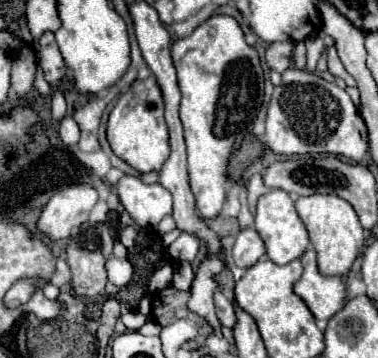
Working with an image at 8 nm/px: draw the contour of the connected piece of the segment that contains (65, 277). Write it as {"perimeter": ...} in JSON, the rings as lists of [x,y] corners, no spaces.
{"perimeter":[[[57,260],[57,266],[55,266],[55,272],[53,272],[53,276],[51,276],[51,282],[55,284],[55,286],[67,286],[69,282],[71,282],[71,272],[69,272],[69,266],[67,266],[67,262],[65,260]]]}

